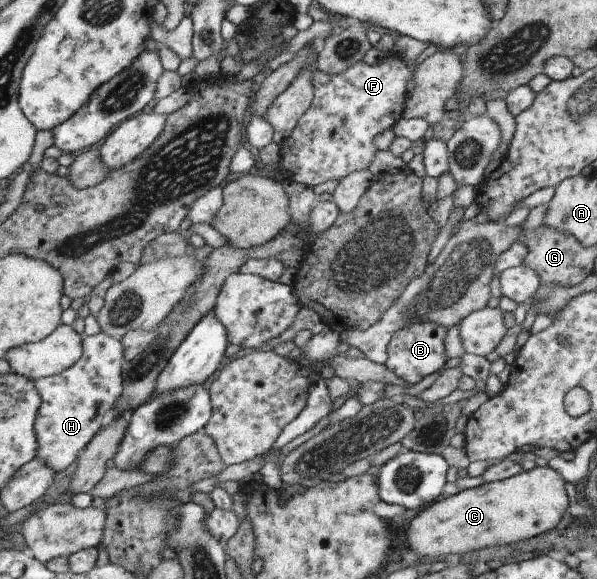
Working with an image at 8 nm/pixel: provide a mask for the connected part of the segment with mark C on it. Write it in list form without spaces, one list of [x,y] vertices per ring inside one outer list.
[[[538,467],[532,470],[522,471],[519,475],[501,480],[492,481],[479,487],[464,489],[463,491],[451,491],[442,500],[430,504],[425,511],[419,512],[410,521],[410,528],[406,530],[406,538],[409,548],[418,559],[427,561],[427,557],[444,556],[502,544],[514,544],[520,540],[534,538],[542,532],[548,532],[556,528],[562,516],[569,507],[568,496],[564,489],[565,480],[553,468]]]

